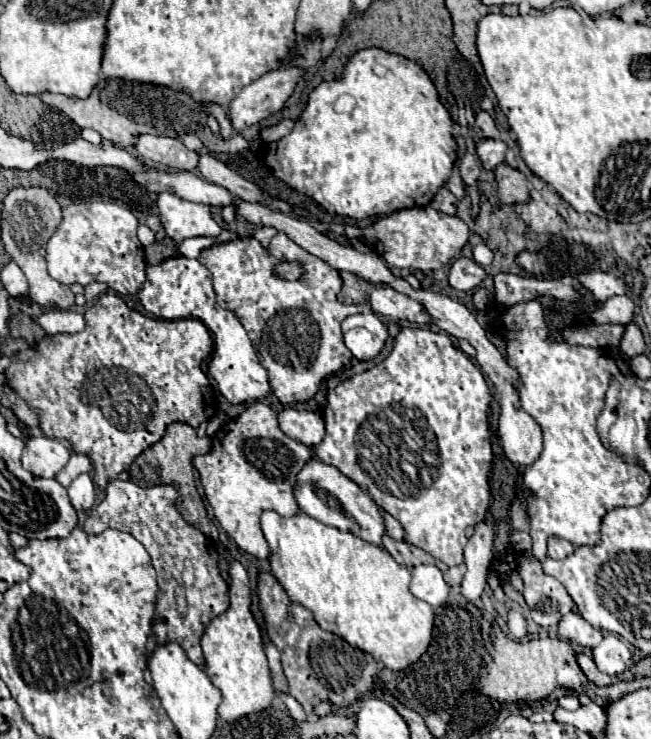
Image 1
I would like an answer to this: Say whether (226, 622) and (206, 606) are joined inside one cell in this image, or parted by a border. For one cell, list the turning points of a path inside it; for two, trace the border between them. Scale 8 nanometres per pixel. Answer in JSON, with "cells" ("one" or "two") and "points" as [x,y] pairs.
{"cells":"two","points":[[204,668],[205,656],[202,652],[200,640],[205,629],[211,624],[211,621],[229,608],[230,586]]}

